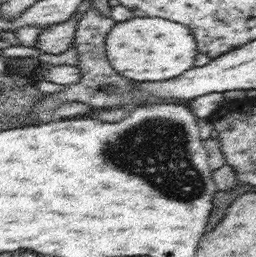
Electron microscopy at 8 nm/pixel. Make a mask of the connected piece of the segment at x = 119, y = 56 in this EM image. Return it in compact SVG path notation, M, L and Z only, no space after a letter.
M135 16L132 20L114 24L105 38L105 49L112 68L136 82L163 81L180 76L195 66L195 56L199 53L195 36L188 27L151 16Z

